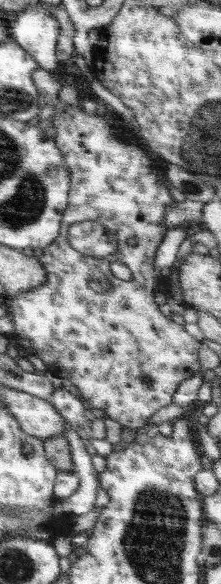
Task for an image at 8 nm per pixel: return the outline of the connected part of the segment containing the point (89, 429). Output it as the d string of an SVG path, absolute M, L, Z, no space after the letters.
M63 388L54 389L47 402L52 403L58 412L61 412L61 417L83 440L106 438L104 421L96 418L91 410L87 410L72 392Z

